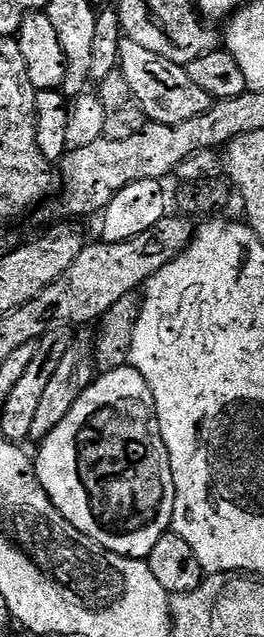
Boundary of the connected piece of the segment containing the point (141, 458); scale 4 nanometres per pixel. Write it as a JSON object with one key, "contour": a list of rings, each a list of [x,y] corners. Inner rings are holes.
{"contour":[[[128,364],[116,371],[100,373],[90,388],[81,392],[77,404],[69,408],[69,416],[57,424],[44,442],[38,443],[39,455],[34,455],[35,474],[49,500],[89,540],[101,544],[114,554],[126,558],[146,559],[153,552],[153,544],[171,530],[173,516],[173,472],[169,452],[161,436],[155,411],[153,392],[141,372]]]}

